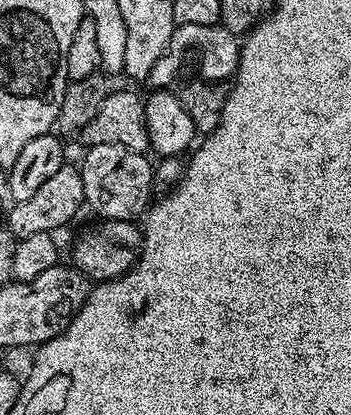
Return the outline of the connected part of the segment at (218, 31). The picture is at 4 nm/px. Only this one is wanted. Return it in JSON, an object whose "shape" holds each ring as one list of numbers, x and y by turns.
{"shape":[[177,24,170,38,170,46,156,61,149,73,155,88,170,91,188,109,198,133,209,133,218,128,226,96,232,80,238,74,239,36,221,25]]}

